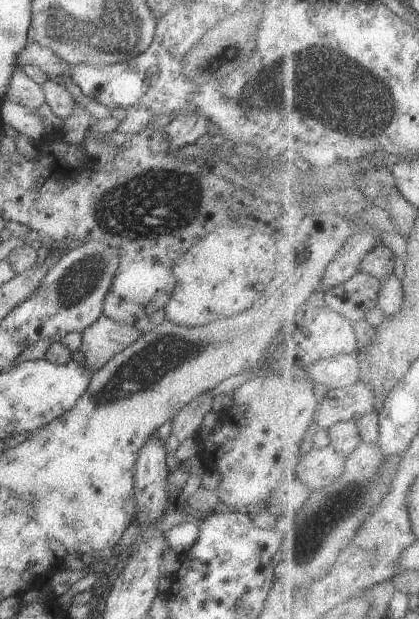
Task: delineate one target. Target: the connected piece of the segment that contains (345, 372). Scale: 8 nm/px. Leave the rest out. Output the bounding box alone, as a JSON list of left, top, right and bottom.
[307,353,361,389]

